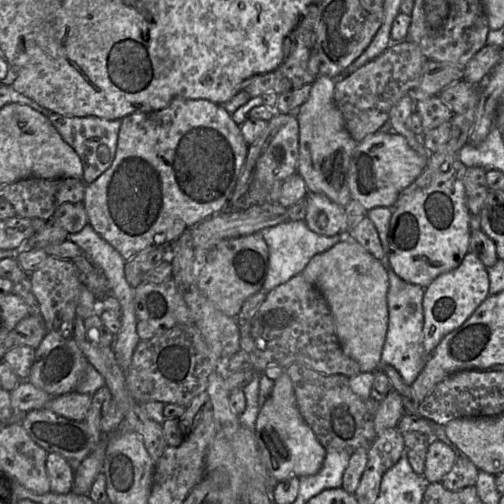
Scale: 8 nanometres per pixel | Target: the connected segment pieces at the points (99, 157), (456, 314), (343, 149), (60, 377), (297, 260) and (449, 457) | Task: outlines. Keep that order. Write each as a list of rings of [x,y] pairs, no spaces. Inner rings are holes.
[[[51,112],[48,119],[63,140],[79,155],[83,167],[82,180],[86,184],[92,183],[109,168],[116,153],[121,119],[108,120],[97,116],[64,116],[55,112]]]
[[[470,251],[456,269],[441,274],[425,288],[423,347],[426,357],[432,354],[443,337],[459,328],[473,314],[490,295],[489,288],[487,267],[475,253]]]
[[[328,76],[317,77],[312,83],[307,100],[293,113],[299,123],[299,153],[296,174],[303,178],[309,193],[323,194],[340,206],[346,207],[352,199],[347,174],[351,156],[358,142],[348,132],[343,116],[334,102],[335,81],[336,79]]]
[[[49,332],[35,349],[34,362],[26,381],[52,397],[60,396],[75,390],[88,364],[87,358],[73,338],[64,339],[55,332]]]
[[[305,220],[286,221],[276,226],[267,227],[260,231],[268,246],[268,271],[262,286],[262,291],[269,293],[272,289],[286,283],[293,276],[300,274],[317,254],[323,253],[339,243],[346,234],[321,236],[311,231]]]
[[[431,439],[427,447],[427,456],[423,475],[429,483],[442,482],[457,458],[455,451],[446,443]]]

